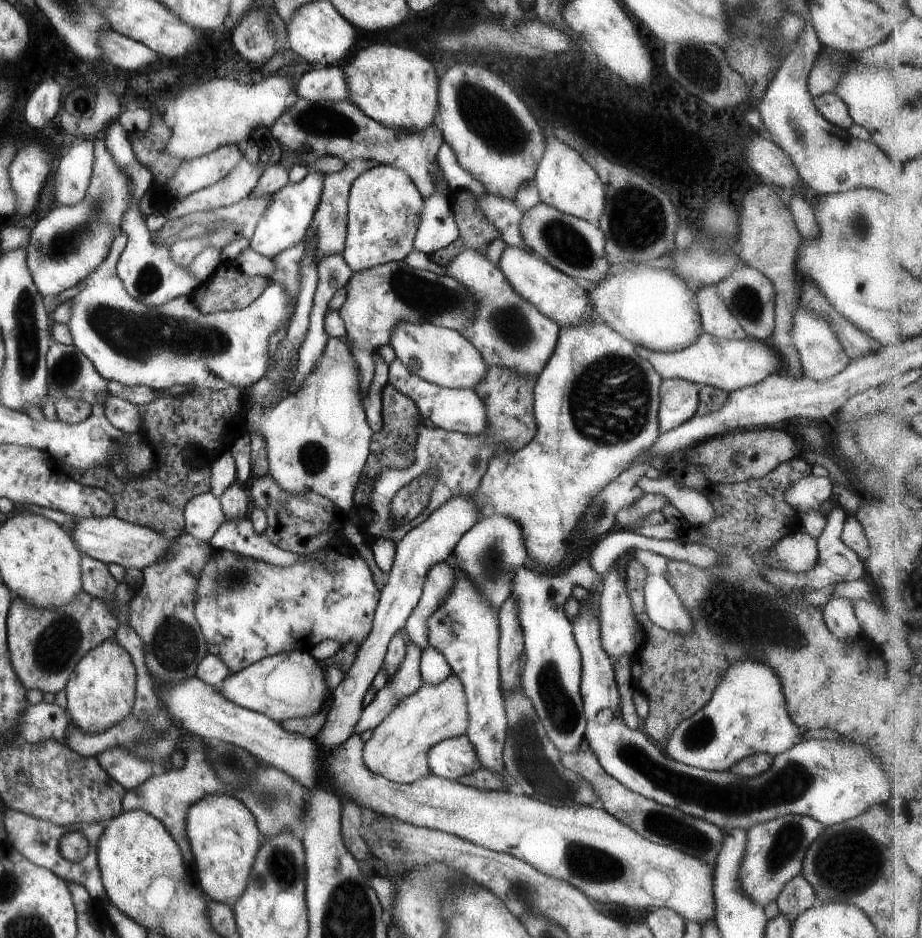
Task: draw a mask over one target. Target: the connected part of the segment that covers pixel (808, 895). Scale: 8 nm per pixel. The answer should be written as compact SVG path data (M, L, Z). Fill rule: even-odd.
M797 874L783 885L775 901L778 912L787 916L791 921L800 912L816 904L816 900L812 886L809 886L803 876Z

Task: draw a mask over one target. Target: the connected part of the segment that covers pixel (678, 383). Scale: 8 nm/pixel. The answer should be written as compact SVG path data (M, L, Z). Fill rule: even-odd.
M682 378L662 379L658 429L668 431L689 420L696 413L700 388L700 383Z

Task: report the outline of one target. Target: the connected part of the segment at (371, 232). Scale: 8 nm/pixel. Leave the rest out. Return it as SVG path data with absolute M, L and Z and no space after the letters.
M377 165L358 174L357 178L353 179L348 192L346 235L341 254L352 272L389 261L403 261L404 256L412 250L412 240L420 221L423 203L424 198L419 194L417 187L402 170L389 165Z

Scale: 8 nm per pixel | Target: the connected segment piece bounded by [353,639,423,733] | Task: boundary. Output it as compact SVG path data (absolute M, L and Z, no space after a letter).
M407 639L406 653L399 663L396 673L374 694L373 700L363 707L353 733L361 733L368 728L375 728L403 697L409 696L422 685L418 669L421 659L420 652L421 649Z

